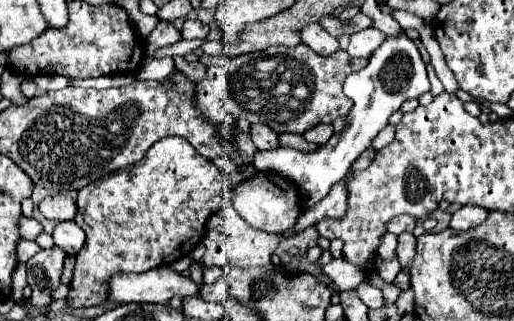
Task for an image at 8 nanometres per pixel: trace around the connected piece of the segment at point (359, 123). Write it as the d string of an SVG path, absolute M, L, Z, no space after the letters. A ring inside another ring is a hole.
M406 33L386 37L384 43L370 55L368 65L348 75L344 81L344 93L354 101L354 107L346 117L344 131L334 133L328 139L328 143L320 145L314 153L304 153L290 147L276 147L270 151L256 149L254 167L258 171L274 171L290 179L300 189L304 197L304 205L312 207L322 197L326 197L330 187L350 171L358 155L370 147L372 139L388 123L388 117L394 111L398 111L404 101L418 99L428 89L430 89L430 83L426 77L426 65L414 41Z

